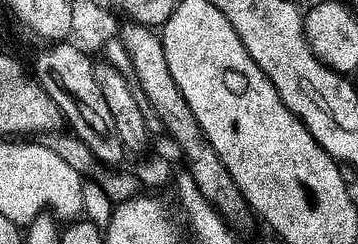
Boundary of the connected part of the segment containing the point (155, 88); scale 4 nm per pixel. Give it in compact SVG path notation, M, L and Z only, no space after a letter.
M126 24L120 34L120 40L124 44L124 48L128 48L128 56L132 56L136 82L142 85L141 93L144 98L144 93L146 93L145 101L147 103L150 101L154 105L154 110L158 113L159 120L166 125L167 132L174 134L183 156L186 157L187 164L190 165L187 166L188 172L193 176L194 183L198 185L200 192L227 222L237 224L237 222L244 221L246 214L248 215L246 197L242 195L240 188L232 180L228 168L224 168L220 156L204 136L192 108L188 108L188 104L184 100L180 88L176 88L176 80L172 80L172 72L168 68L168 56L164 52L161 37L147 26Z

